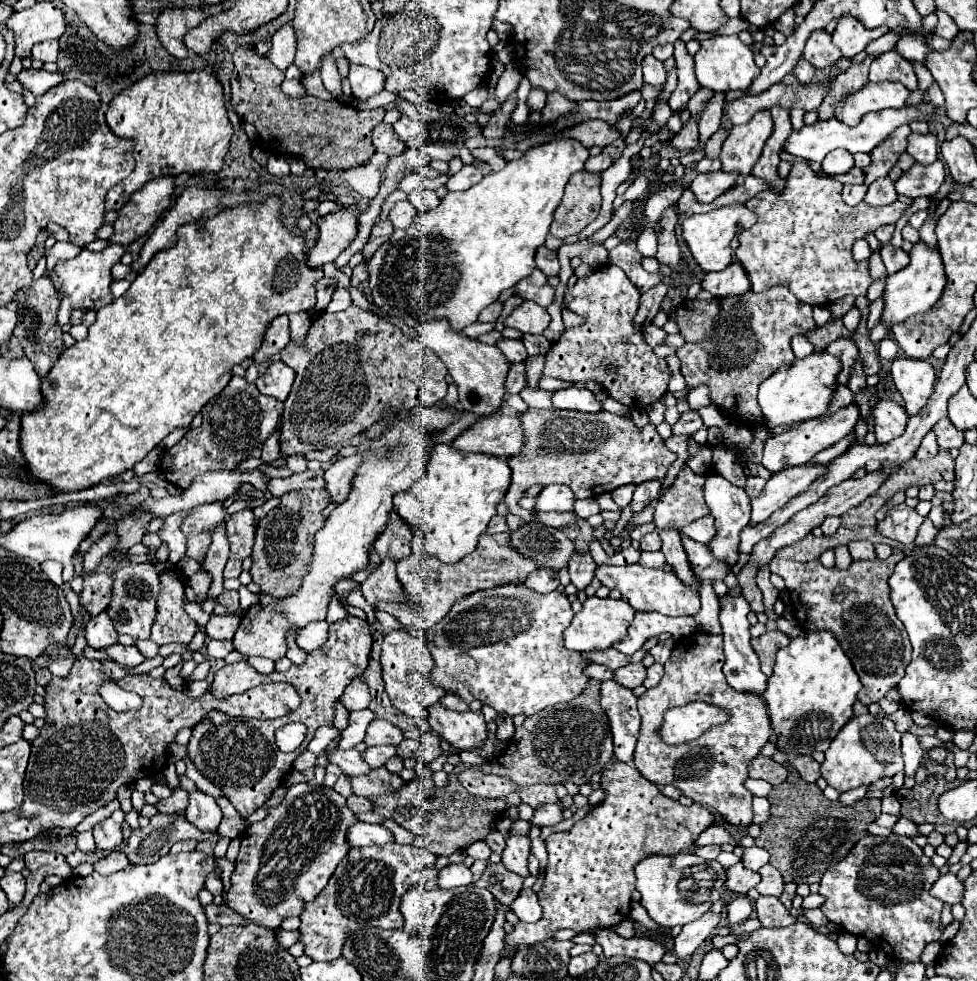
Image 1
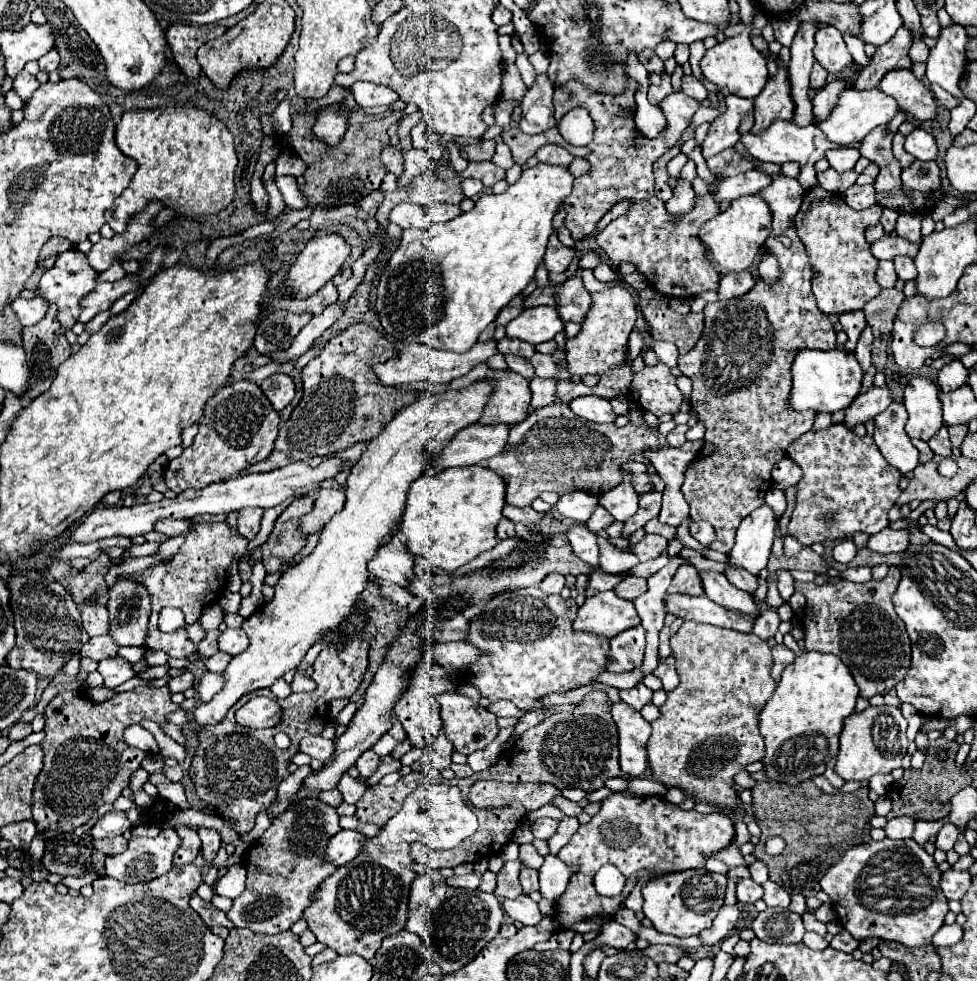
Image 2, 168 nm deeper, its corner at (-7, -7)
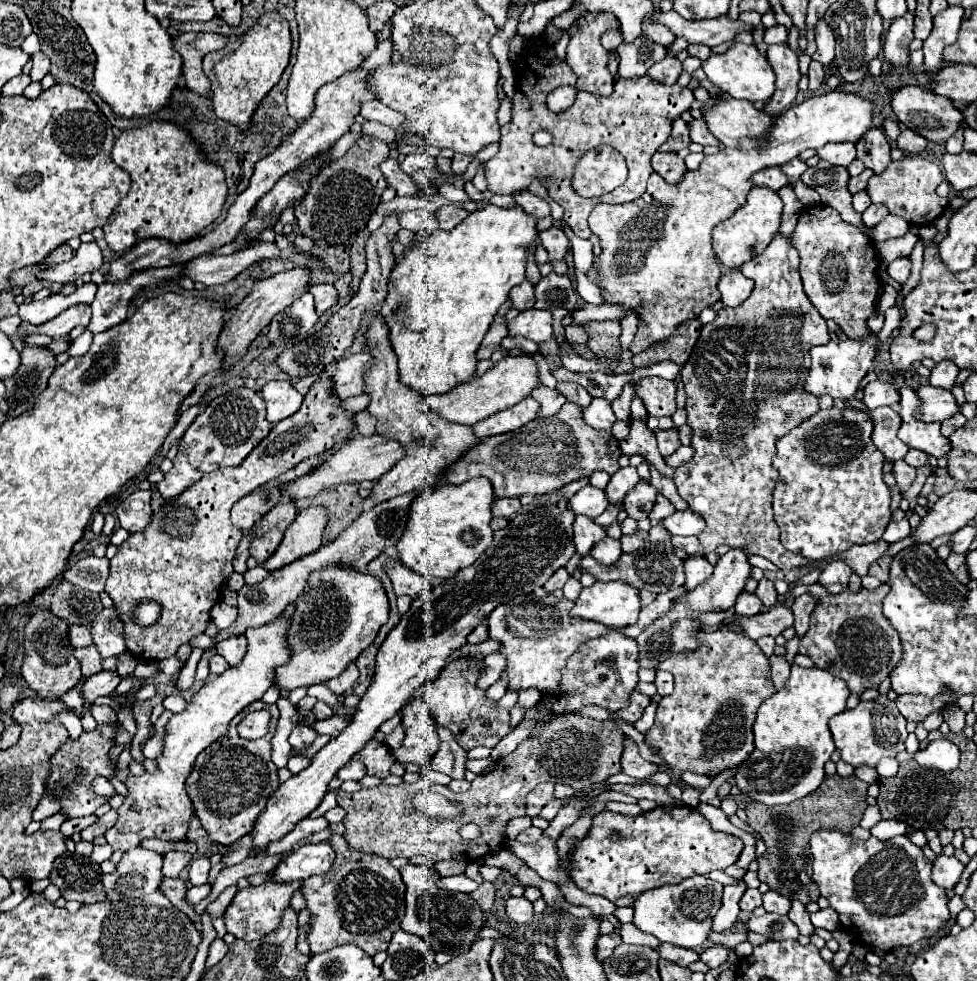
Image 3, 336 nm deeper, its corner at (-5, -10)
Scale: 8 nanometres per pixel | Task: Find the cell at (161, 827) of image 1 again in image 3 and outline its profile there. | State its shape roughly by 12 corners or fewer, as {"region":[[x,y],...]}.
{"region":[[143,848],[123,854],[103,876],[113,902],[141,898],[161,882],[163,854]]}

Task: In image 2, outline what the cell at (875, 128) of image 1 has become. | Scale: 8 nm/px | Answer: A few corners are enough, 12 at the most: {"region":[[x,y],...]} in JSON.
{"region":[[775,119],[759,133],[741,133],[739,143],[759,161],[797,161],[805,191],[829,143],[815,125]]}

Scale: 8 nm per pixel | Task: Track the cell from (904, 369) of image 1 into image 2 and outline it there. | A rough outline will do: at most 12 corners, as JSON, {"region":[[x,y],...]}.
{"region":[[911,379],[903,405],[905,431],[929,441],[943,427],[939,389]]}

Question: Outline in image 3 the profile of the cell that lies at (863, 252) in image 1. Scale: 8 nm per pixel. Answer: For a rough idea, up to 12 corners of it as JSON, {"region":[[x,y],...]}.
{"region":[[913,232],[875,244],[881,264],[909,256],[917,240]]}

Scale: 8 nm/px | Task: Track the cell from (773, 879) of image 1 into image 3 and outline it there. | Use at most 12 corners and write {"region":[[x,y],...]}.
{"region":[[769,890],[763,894],[767,912],[787,914],[791,908],[785,896]]}

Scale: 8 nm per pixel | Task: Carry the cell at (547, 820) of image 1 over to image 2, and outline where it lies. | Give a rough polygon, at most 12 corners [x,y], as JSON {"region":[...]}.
{"region":[[539,817],[531,823],[535,839],[549,839],[557,831],[557,819]]}

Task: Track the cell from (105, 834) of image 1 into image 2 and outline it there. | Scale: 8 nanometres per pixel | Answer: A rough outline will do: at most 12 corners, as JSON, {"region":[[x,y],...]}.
{"region":[[123,811],[97,819],[91,837],[123,835],[131,823]]}

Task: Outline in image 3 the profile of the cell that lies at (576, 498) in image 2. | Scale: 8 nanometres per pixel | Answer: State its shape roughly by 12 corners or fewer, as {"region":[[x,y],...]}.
{"region":[[581,488],[569,508],[575,514],[597,518],[607,508],[605,492]]}

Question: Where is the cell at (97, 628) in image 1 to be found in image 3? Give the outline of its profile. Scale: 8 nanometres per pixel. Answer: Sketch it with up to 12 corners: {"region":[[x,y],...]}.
{"region":[[93,644],[75,650],[83,676],[103,670],[103,656]]}

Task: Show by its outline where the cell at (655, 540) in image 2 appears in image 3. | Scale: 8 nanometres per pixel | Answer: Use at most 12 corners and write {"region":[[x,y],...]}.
{"region":[[647,532],[621,536],[625,554],[639,550],[647,542]]}

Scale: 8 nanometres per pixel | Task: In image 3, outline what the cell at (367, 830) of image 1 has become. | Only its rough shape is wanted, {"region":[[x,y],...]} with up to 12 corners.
{"region":[[329,840],[295,846],[275,868],[279,882],[327,874],[335,860]]}

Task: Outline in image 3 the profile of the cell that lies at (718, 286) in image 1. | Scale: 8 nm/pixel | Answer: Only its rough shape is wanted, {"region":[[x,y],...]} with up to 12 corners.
{"region":[[739,270],[719,280],[721,302],[739,306],[753,290],[751,278]]}

